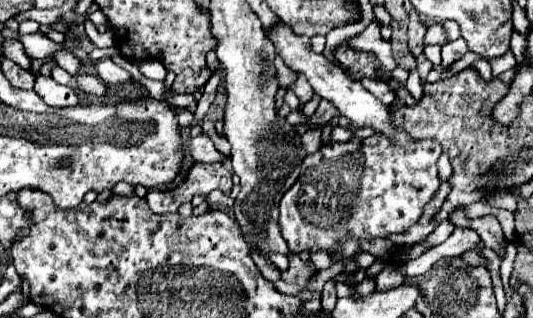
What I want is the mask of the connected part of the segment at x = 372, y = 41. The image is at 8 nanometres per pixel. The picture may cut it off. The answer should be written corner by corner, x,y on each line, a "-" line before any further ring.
375,19
365,27
365,31
361,35
351,37
347,43
361,51
373,51
387,71
393,71
397,67
397,63
391,55
391,43
383,41
383,37
379,35
379,23

